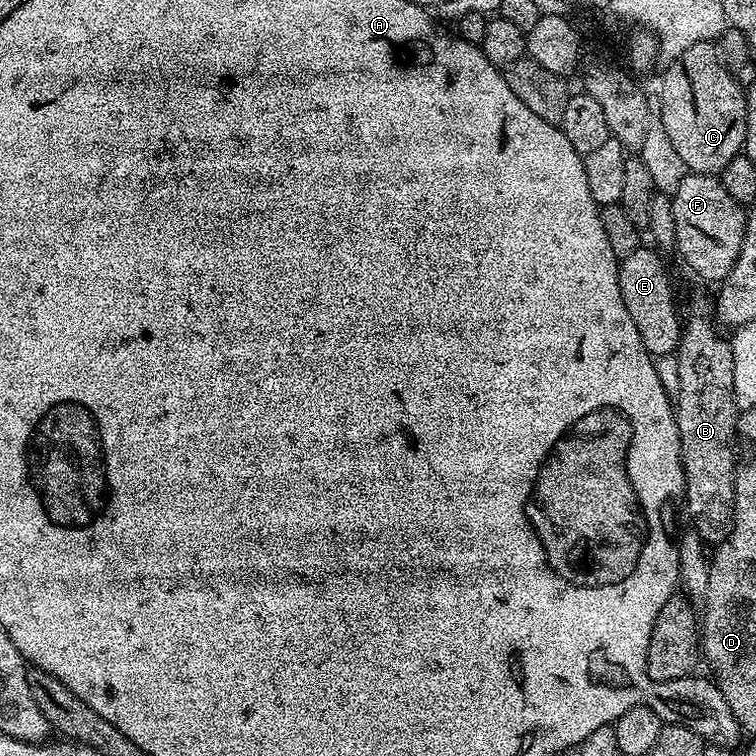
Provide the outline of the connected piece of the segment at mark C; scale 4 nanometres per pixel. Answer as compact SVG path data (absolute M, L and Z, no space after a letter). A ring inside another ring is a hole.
M711 40L706 42L694 42L694 46L690 46L690 50L682 50L682 54L678 58L674 58L667 65L669 68L665 70L664 77L660 80L660 112L658 108L658 119L662 122L662 126L666 130L666 135L670 138L674 150L678 150L678 154L682 158L682 162L687 166L689 173L697 172L703 176L719 176L726 170L726 166L730 164L730 158L741 155L744 139L746 138L746 98L744 97L745 85L739 84L730 74L728 68L724 65L724 59L720 56L720 49Z

